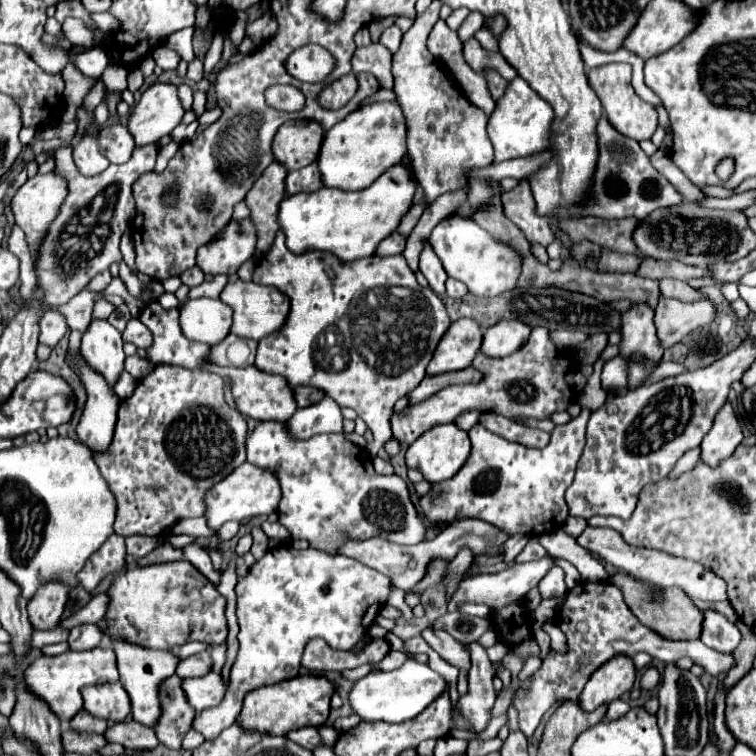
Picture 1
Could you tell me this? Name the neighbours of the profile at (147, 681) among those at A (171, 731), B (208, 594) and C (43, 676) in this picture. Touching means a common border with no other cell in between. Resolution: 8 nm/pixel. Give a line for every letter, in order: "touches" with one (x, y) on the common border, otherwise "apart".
A: touches (159, 699)
B: touches (139, 645)
C: touches (115, 658)

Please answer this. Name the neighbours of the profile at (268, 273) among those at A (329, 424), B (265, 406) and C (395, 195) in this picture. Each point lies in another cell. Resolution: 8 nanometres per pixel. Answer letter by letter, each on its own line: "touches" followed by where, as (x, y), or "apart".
A: touches (333, 401)
B: touches (275, 374)
C: touches (320, 250)

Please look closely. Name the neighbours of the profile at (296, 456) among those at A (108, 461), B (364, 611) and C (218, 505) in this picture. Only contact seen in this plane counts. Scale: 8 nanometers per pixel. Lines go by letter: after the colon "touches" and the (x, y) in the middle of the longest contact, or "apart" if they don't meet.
A: touches (245, 447)
B: touches (322, 550)
C: touches (275, 474)

